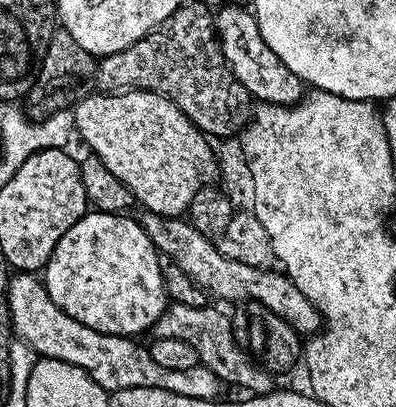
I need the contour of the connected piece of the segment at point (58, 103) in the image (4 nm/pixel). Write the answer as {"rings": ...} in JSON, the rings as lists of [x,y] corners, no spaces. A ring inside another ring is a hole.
{"rings":[[[61,27],[56,28],[49,39],[49,47],[45,47],[43,64],[39,66],[39,74],[35,76],[33,87],[25,98],[25,109],[32,118],[42,119],[50,117],[53,113],[61,113],[70,110],[80,99],[88,96],[95,89],[95,67],[97,58],[69,31]]]}

